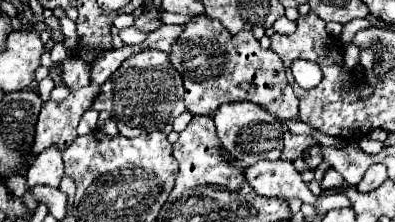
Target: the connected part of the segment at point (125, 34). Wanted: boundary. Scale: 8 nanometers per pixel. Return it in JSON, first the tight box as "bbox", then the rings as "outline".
{"bbox":[119,27,145,45],"outline":[[[135,27],[121,29],[121,31],[119,31],[119,37],[121,37],[121,41],[127,43],[127,45],[137,45],[137,43],[145,41],[145,33],[143,33],[143,31],[137,31]]]}

